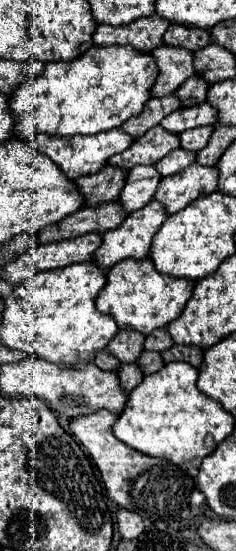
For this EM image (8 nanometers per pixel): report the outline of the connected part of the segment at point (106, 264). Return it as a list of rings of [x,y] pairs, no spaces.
[[[151,200],[141,210],[135,210],[133,214],[127,214],[127,218],[115,230],[109,230],[101,236],[101,246],[99,246],[97,252],[93,252],[93,264],[97,264],[101,270],[109,270],[113,264],[125,260],[125,258],[147,258],[151,238],[155,236],[155,232],[163,224],[165,216],[167,214],[157,200]]]

